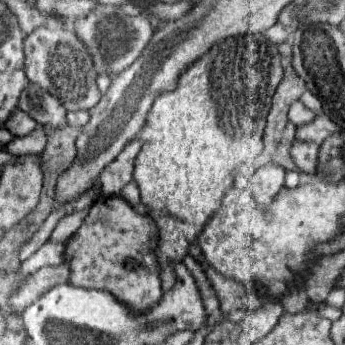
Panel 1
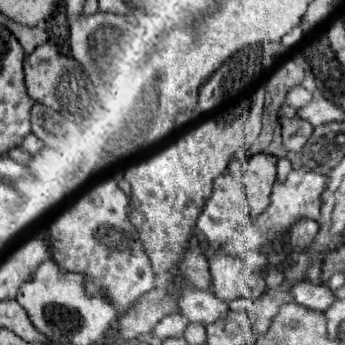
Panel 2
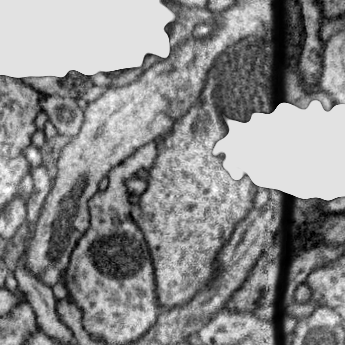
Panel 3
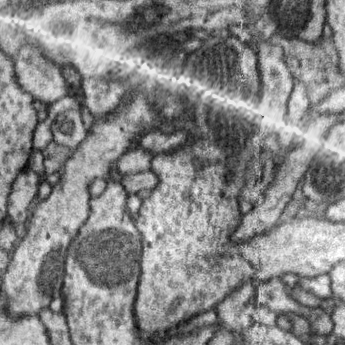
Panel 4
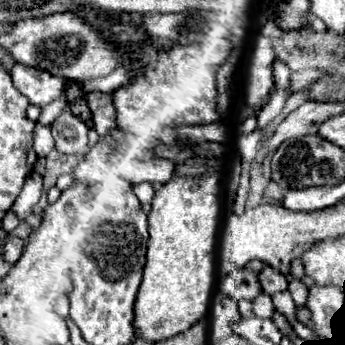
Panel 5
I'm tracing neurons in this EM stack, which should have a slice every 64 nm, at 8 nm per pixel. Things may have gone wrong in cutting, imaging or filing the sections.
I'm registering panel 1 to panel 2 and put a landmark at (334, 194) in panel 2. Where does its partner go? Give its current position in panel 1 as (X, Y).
(340, 213)

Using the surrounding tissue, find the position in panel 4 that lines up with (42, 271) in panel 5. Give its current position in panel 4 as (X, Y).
(33, 265)

